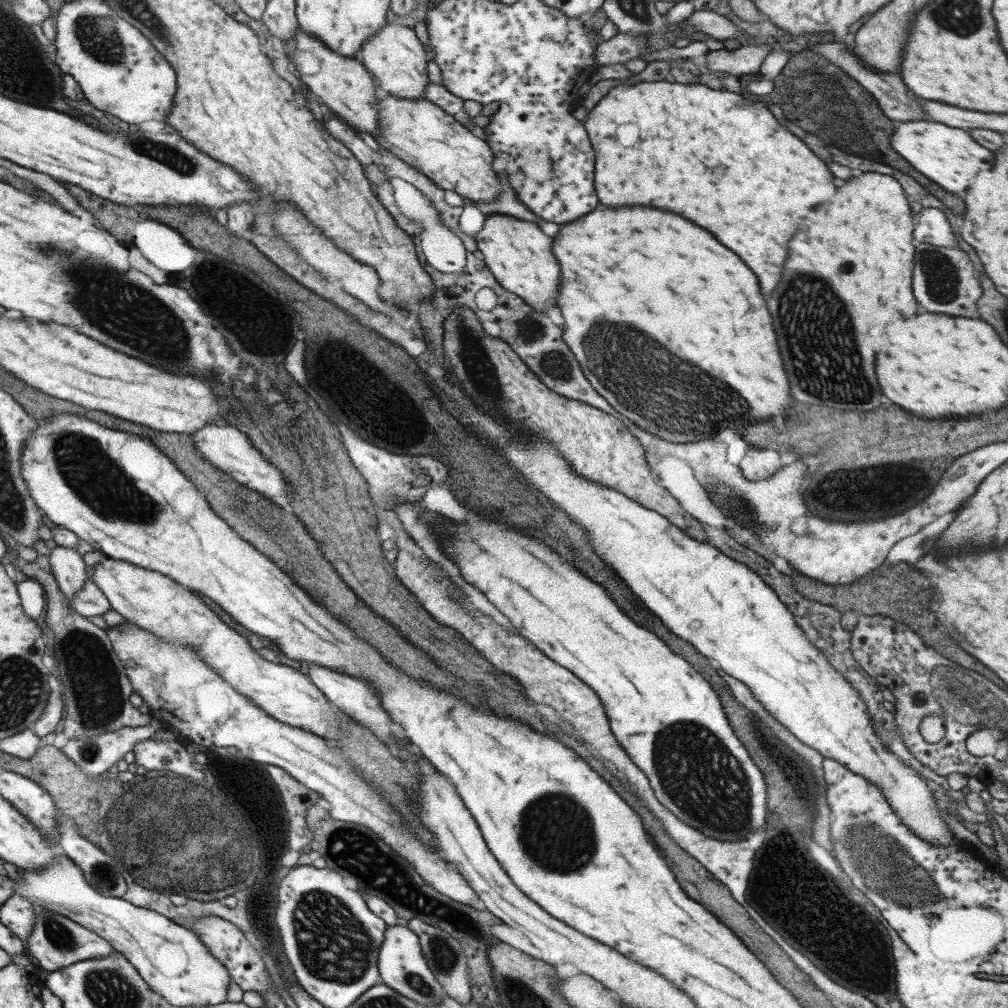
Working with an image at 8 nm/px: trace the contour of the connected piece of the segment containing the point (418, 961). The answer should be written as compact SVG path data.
M387 926L383 944L379 948L377 956L377 970L381 976L381 984L389 986L391 990L397 992L397 996L403 996L411 1000L413 1004L419 1006L437 1006L445 1000L445 990L443 986L435 980L431 968L427 966L427 960L423 958L419 938L413 930L403 928L403 926Z

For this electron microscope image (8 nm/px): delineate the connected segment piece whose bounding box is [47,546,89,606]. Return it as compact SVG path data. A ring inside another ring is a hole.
M65 546L53 548L47 558L49 558L51 574L59 582L57 586L71 606L71 600L77 594L77 590L81 590L83 584L89 580L85 574L87 566L83 564L83 558L77 554L77 550Z

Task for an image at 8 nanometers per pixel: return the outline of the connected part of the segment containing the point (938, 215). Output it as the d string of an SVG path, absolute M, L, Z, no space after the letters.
M921 208L913 218L913 240L921 244L931 244L937 248L957 248L957 242L951 232L951 224L937 208Z

